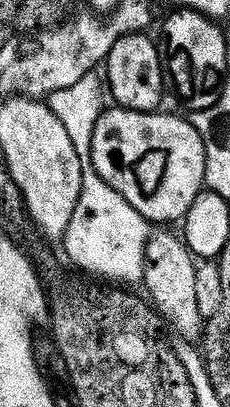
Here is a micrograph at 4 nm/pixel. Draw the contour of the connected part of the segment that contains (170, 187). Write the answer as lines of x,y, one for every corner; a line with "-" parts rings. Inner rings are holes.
120,106
102,111
91,142
93,165
107,182
153,226
184,221
205,188
207,150
192,119
164,116
164,111
132,112

